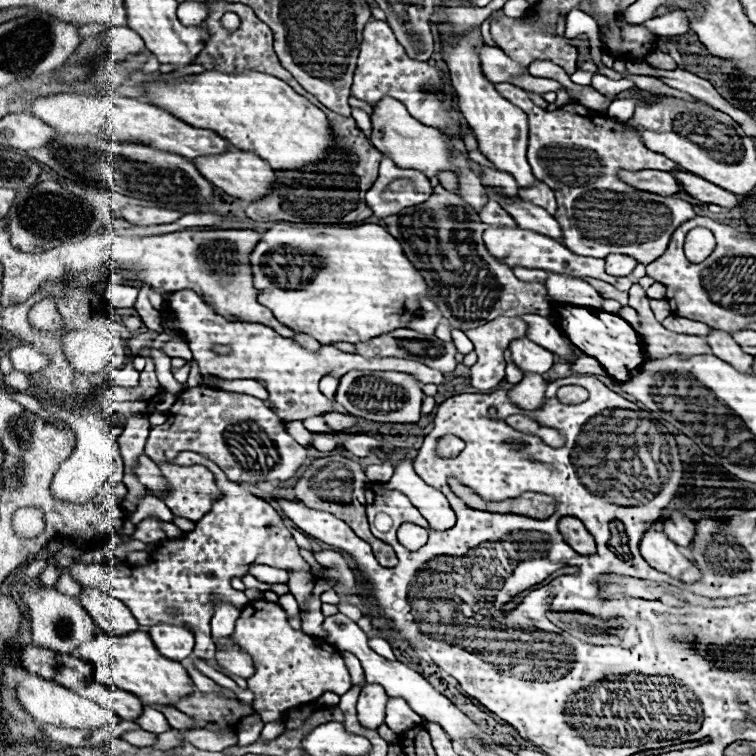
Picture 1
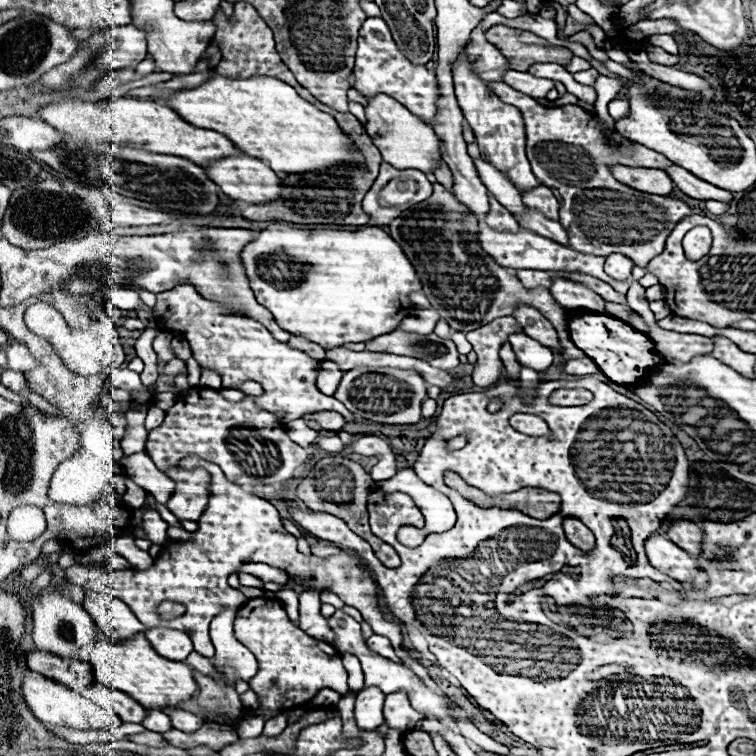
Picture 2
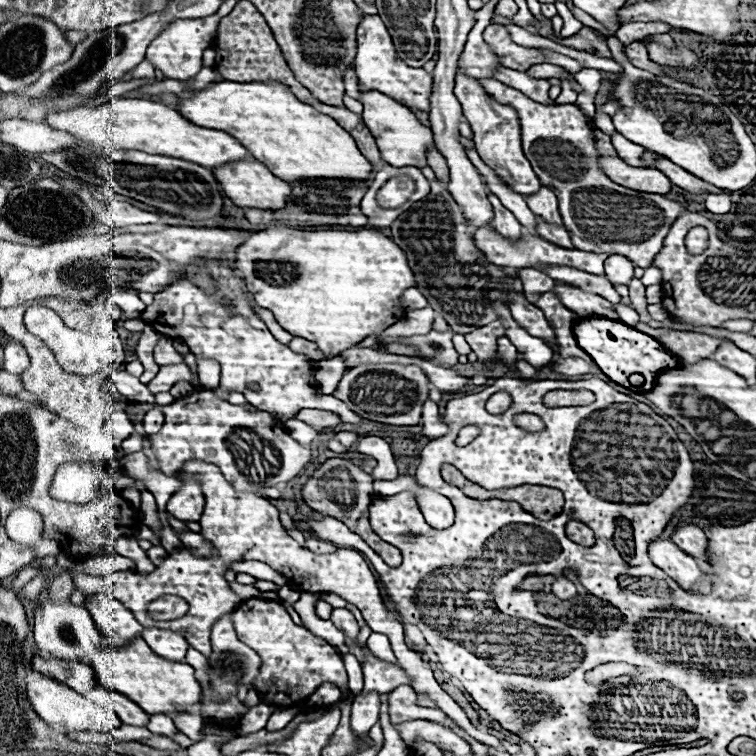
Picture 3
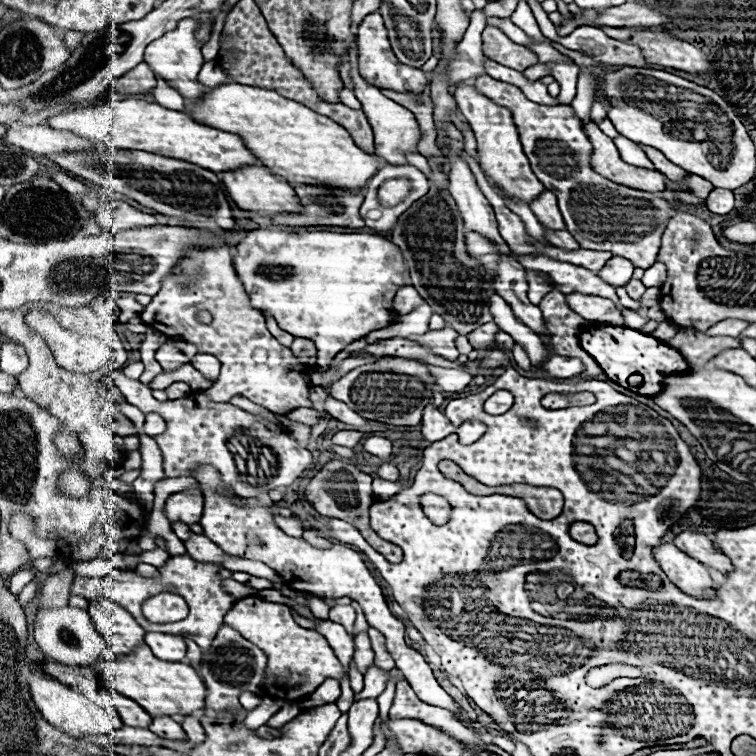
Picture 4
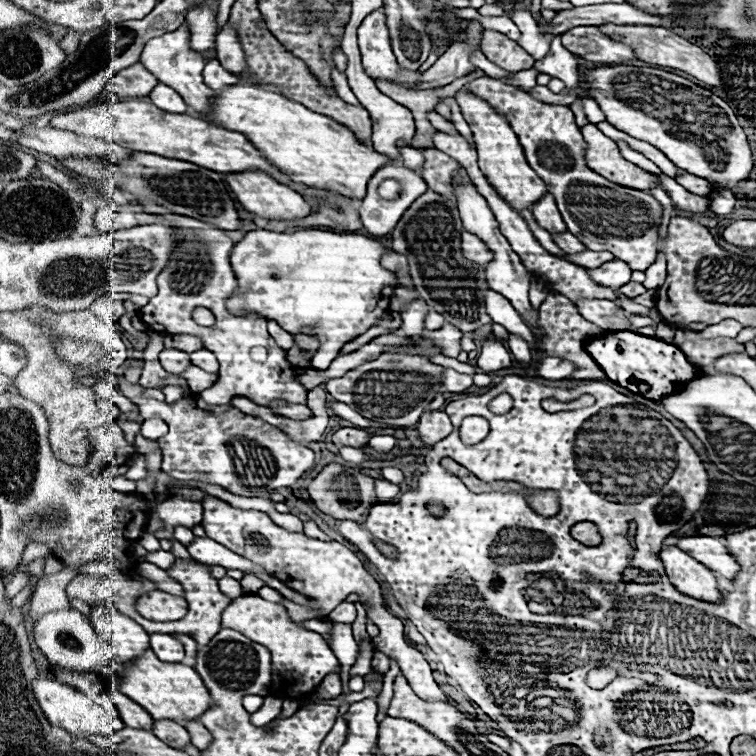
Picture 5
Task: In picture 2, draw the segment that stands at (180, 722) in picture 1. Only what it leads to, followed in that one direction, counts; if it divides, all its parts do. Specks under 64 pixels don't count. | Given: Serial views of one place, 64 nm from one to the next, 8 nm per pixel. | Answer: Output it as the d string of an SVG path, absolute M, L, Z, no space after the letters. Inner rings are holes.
M168 710L168 716L172 718L172 724L176 730L182 730L182 732L196 732L204 720L196 714L190 714L186 710Z

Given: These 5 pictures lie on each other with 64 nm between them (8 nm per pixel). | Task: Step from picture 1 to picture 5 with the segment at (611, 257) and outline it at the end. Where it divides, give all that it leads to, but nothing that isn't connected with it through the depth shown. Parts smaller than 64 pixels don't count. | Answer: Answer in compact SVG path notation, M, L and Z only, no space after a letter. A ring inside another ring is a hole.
M618 258L612 260L612 262L606 262L606 264L598 266L598 268L592 268L588 272L590 272L590 276L598 284L602 284L606 288L614 288L614 290L618 290L620 286L628 284L630 282L630 274L632 274L632 270L628 268L628 264L622 262L622 260L618 260Z

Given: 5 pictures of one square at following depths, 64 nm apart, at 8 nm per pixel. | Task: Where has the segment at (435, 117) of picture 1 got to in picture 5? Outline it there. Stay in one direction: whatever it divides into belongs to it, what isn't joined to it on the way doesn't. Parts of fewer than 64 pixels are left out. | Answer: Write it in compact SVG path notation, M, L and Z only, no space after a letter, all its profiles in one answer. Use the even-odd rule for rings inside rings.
M382 10L370 12L358 28L358 42L362 52L362 66L372 78L386 78L406 88L414 88L420 72L402 70L390 48L386 16Z

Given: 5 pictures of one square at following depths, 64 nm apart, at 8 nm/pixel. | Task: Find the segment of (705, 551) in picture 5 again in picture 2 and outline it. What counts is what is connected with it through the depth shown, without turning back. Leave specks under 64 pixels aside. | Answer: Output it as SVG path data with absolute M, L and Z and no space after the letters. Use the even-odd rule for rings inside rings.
M678 520L670 526L668 530L668 538L678 544L682 550L686 550L688 554L698 556L702 552L702 540L704 540L704 532L700 530L700 526L696 526L690 520Z

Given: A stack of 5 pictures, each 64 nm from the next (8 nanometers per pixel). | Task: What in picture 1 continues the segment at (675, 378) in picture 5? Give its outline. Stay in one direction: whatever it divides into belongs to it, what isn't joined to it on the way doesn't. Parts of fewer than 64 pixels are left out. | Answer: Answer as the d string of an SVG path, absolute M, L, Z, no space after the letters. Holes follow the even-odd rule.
M556 304L556 314L558 314L558 324L560 330L568 336L568 340L580 348L586 356L596 358L602 368L606 368L608 376L616 382L628 380L638 372L638 368L646 362L646 352L642 338L634 332L634 328L624 322L620 316L602 316L608 312L600 312L594 308L578 308L578 306L566 306L566 304Z

